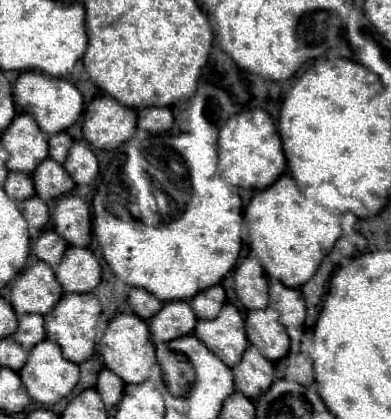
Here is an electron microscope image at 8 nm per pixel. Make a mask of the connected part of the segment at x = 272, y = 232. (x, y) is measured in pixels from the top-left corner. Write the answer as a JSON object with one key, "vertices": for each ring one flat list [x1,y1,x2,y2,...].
{"vertices":[[281,174,273,186,257,192,247,206,249,220,249,244,255,256,263,262,269,276,281,280,285,286,299,288,315,272,329,248,343,236,337,216,325,206,307,200,291,174]]}

